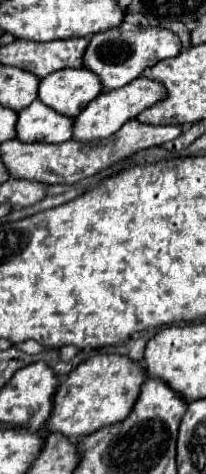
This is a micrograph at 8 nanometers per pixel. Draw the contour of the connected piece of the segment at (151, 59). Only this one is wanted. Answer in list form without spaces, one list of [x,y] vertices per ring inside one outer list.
[[[122,22],[118,28],[94,34],[90,38],[88,50],[84,52],[84,68],[92,70],[100,78],[104,90],[116,90],[138,78],[144,68],[154,66],[160,60],[172,58],[178,52],[180,52],[180,40],[170,30],[146,28]]]

